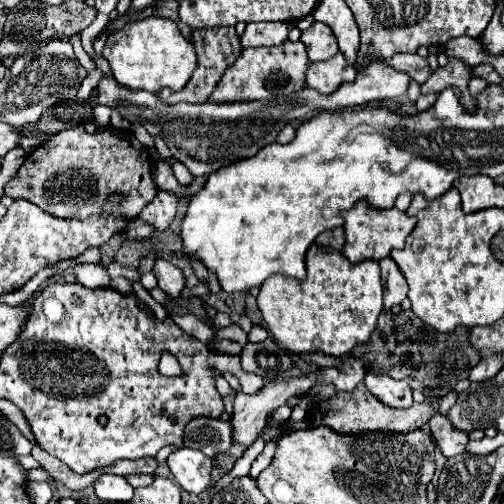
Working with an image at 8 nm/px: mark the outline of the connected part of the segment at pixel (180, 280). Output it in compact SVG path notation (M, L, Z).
M156 260L154 264L154 274L158 278L158 286L176 302L180 304L180 294L186 288L186 278L182 274L180 268L176 268L174 264L166 262L166 260Z

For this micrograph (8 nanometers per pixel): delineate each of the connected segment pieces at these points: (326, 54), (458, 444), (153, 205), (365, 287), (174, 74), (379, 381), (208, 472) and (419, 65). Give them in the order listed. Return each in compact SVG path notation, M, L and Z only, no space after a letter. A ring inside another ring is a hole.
M314 22L308 30L304 30L300 40L306 44L306 52L308 52L310 62L330 60L330 56L334 56L338 52L334 32L322 22Z
M436 414L436 416L428 422L428 426L430 426L432 436L436 438L438 448L442 450L442 454L444 454L446 458L452 458L452 456L458 456L460 452L466 452L468 434L462 432L462 430L456 430L446 416Z
M160 190L156 198L138 214L138 218L154 228L154 232L166 232L176 216L176 204L178 200L174 194Z
M316 244L306 254L308 276L304 280L270 276L258 294L258 308L276 342L290 352L324 352L340 358L358 344L368 342L382 312L382 280L376 260L352 264L342 252Z
M150 16L146 20L132 20L118 32L112 32L106 40L102 56L108 60L112 76L118 84L148 92L158 92L162 88L184 88L198 66L194 46L180 34L176 22L156 16Z
M368 372L364 378L364 384L382 404L390 408L410 408L412 406L412 390L404 380L394 380L390 376Z
M180 448L168 458L168 466L178 480L178 484L190 494L202 494L212 486L212 460L194 450L194 448Z
M396 54L394 58L390 60L384 60L388 66L400 70L400 72L406 72L412 80L416 80L418 84L424 84L426 78L430 76L430 66L428 66L428 60L418 56L418 54Z

